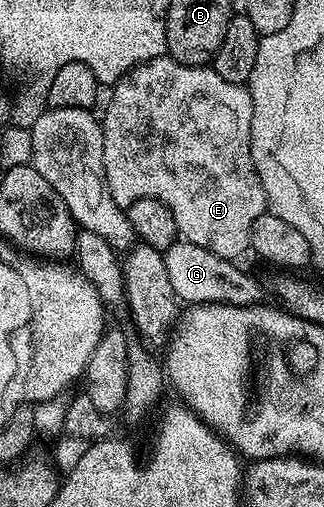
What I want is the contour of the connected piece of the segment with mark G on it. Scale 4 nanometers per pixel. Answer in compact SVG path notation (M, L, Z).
M185 240L173 243L163 253L166 271L169 275L170 283L179 301L186 304L202 305L204 303L228 303L230 306L250 306L261 303L264 298L264 288L259 282L242 269L238 268L231 259L212 253L210 249L201 248L200 245L192 244Z

